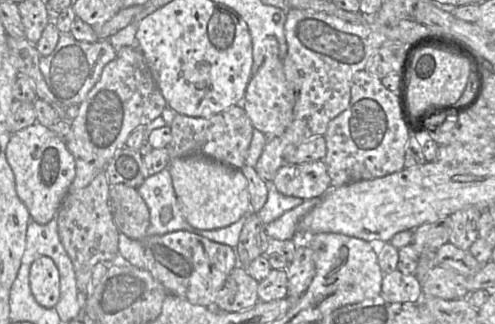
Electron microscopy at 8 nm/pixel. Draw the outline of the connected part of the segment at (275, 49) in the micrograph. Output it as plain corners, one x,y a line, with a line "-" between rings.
274,36
265,39
265,58
258,71
251,77
241,106
251,120
252,126
265,137
281,136
293,120
296,92
284,74
283,60
279,57
279,45

